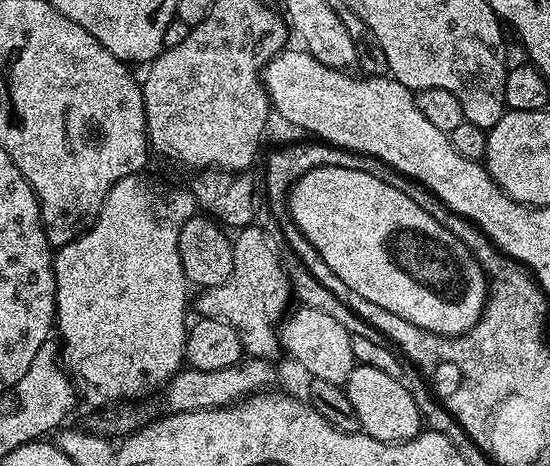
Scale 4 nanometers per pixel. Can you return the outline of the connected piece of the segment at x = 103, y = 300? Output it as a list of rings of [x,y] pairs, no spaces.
[[[146,173],[129,175],[116,185],[108,193],[108,197],[102,202],[102,208],[98,210],[98,217],[85,228],[73,241],[64,244],[53,252],[54,257],[54,321],[56,335],[60,340],[60,358],[66,374],[70,376],[77,394],[82,395],[94,406],[94,409],[102,409],[107,405],[118,405],[123,401],[142,401],[145,395],[150,395],[154,390],[165,388],[166,384],[183,370],[186,357],[186,333],[188,330],[188,318],[186,319],[186,279],[184,265],[181,264],[180,233],[182,227],[190,218],[196,215],[199,205],[194,200],[194,194],[189,189],[182,191],[178,187],[165,187],[154,179],[149,179]]]

